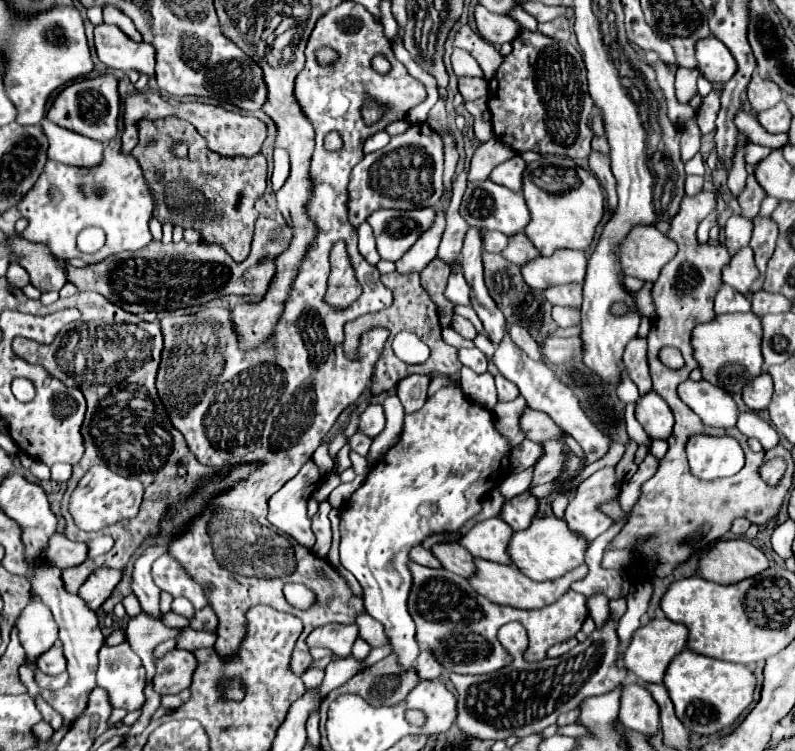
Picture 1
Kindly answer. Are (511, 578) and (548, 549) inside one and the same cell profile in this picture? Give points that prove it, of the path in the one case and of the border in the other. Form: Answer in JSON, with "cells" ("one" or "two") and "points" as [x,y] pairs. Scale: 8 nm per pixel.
{"cells":"two","points":[[512,564],[515,564],[516,568],[520,569],[520,572],[523,572],[532,580],[540,582],[554,580]]}

